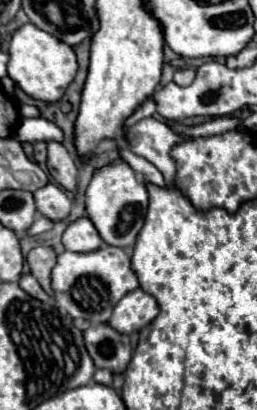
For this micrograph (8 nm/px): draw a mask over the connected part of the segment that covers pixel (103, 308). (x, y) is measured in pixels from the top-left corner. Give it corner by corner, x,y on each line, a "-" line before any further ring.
103,247
91,253
65,251
59,255
51,273
55,289
55,301
71,317
81,317
91,323
107,323
113,307
133,289
139,287
139,279
131,267
131,257
121,247

